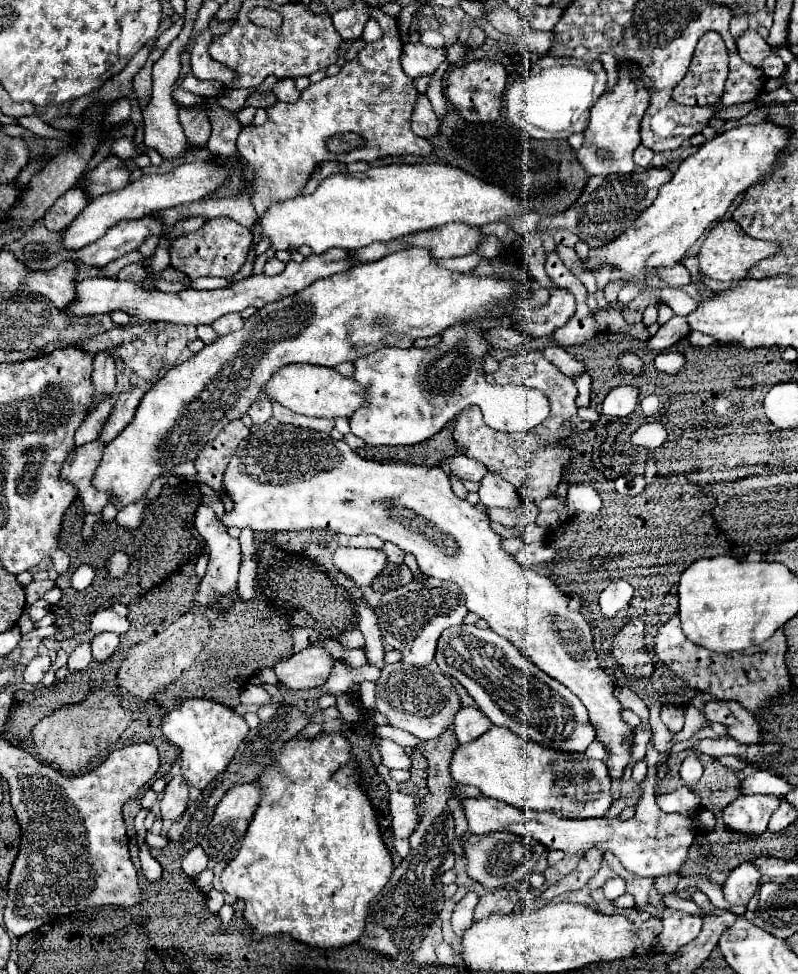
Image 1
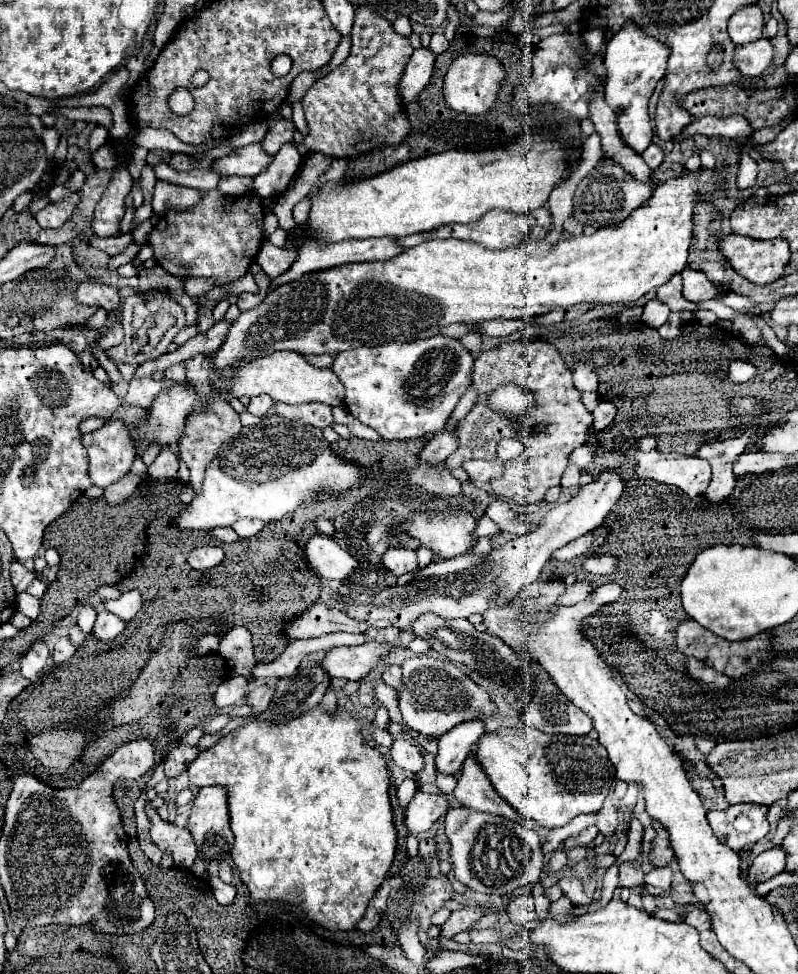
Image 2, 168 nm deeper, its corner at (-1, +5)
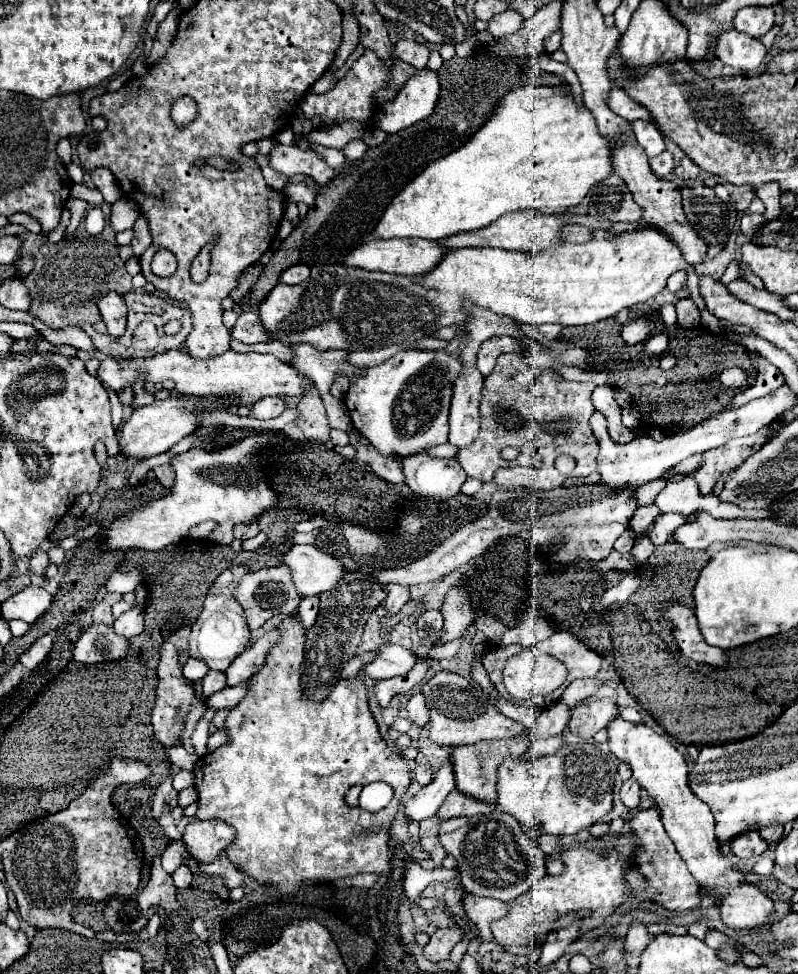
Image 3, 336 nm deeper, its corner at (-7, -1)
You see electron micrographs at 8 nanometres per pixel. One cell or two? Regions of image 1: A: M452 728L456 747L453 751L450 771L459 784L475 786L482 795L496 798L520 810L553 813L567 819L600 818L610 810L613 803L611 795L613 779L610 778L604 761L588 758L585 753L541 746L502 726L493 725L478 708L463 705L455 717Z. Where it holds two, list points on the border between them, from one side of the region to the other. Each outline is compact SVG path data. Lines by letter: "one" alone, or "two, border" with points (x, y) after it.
A: two, border (493, 725), (479, 737), (463, 745), (456, 745)

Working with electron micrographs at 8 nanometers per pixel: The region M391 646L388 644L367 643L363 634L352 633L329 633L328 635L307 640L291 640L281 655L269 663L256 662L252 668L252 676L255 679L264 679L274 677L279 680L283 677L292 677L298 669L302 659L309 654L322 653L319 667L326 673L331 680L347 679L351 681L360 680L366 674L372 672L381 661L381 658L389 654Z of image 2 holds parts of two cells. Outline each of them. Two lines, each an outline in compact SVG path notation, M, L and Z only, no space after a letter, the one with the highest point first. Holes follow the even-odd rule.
M329 633L307 640L291 640L281 655L269 663L256 662L252 668L255 679L292 677L302 659L309 654L324 653L336 646L357 646L365 642L363 634Z
M367 642L357 646L331 647L322 653L319 667L331 677L331 680L356 681L372 672L391 649L388 644Z

